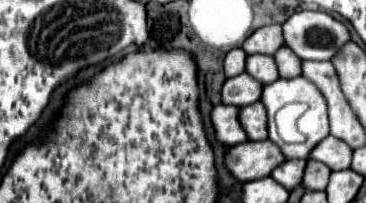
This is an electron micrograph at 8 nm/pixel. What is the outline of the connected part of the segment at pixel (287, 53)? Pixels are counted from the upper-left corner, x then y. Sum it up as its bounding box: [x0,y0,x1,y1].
[274,47,302,79]

